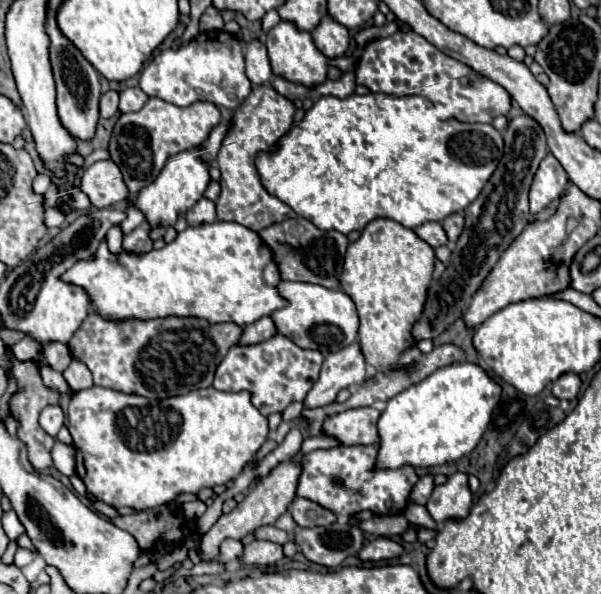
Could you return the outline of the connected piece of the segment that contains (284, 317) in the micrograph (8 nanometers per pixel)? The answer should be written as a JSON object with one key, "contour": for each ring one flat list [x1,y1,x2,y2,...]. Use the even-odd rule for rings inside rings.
{"contour":[[282,280,278,284,278,294,284,300,288,300,288,306,284,306,278,312,272,312,270,318,274,320,274,326,276,326,278,334,290,338,300,348,320,348,310,338,310,328,316,326,316,324,330,324,330,326,338,328,340,336,334,340,334,346,330,346,330,350,334,350,334,352,342,350,344,346,348,346,348,344,352,344,356,340,358,314,356,314,354,302,342,290,330,290,330,288,322,288,318,284,302,284,302,282]]}

